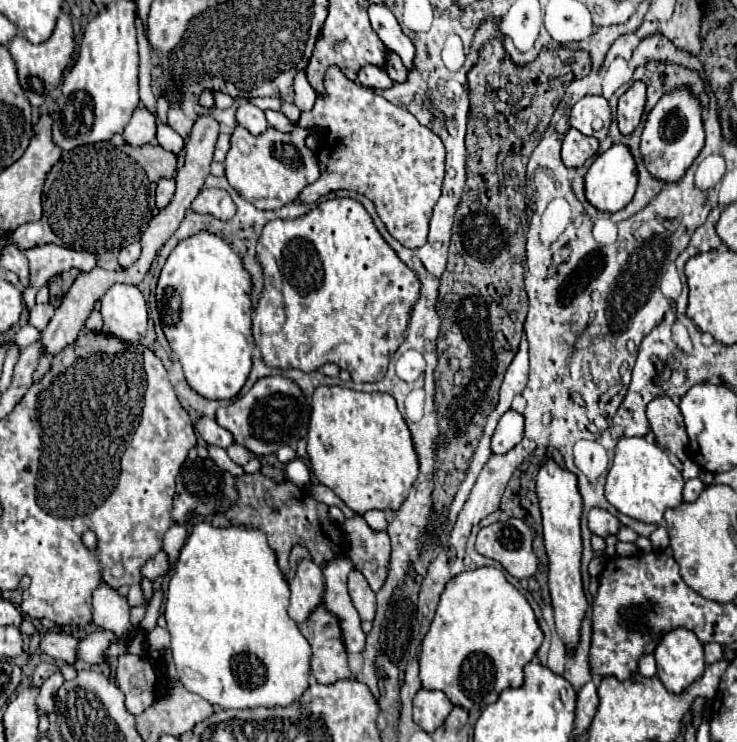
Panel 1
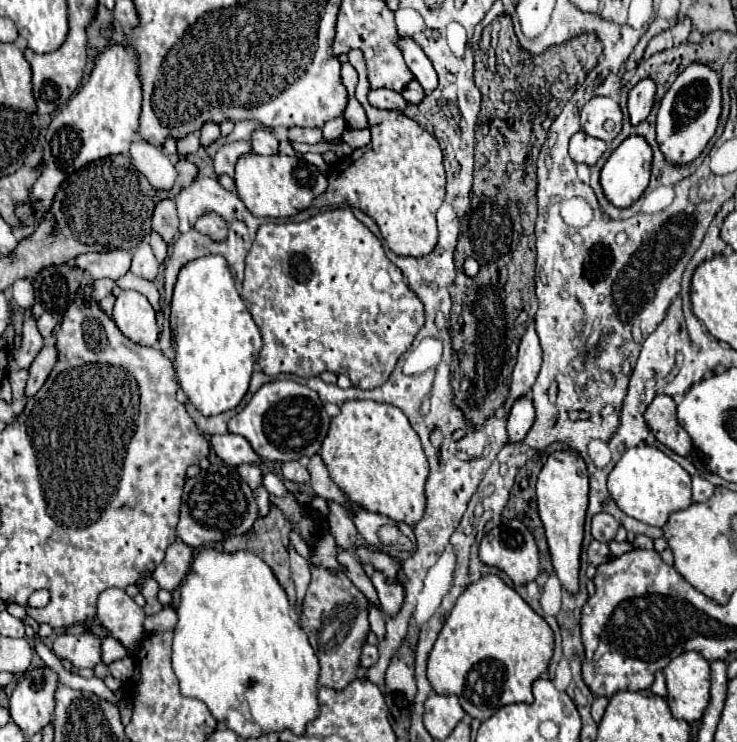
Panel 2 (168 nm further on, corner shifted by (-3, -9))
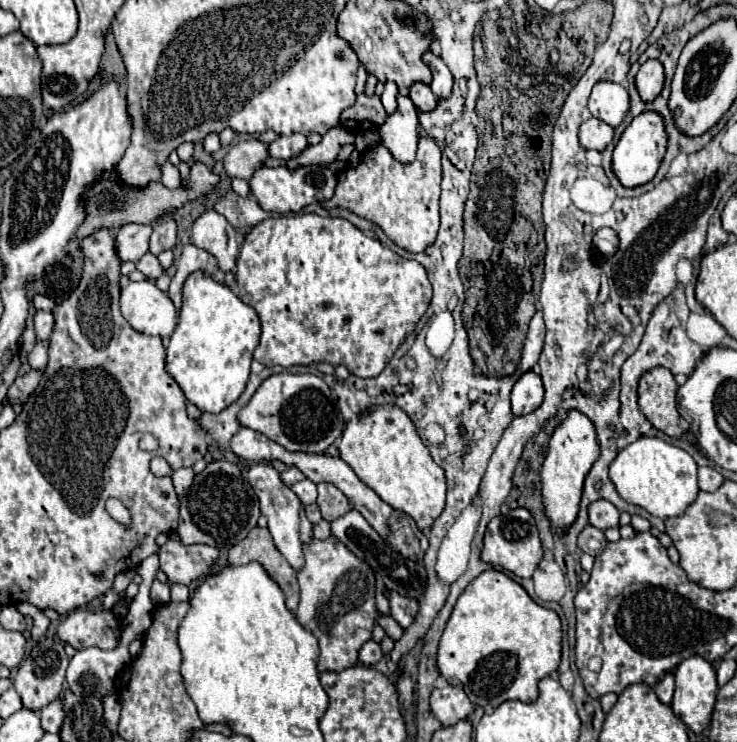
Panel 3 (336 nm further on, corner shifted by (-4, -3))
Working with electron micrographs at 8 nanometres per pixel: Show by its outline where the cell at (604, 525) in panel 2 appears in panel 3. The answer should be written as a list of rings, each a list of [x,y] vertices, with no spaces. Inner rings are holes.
[[[594,501],[588,507],[588,515],[590,515],[590,525],[594,525],[600,531],[606,531],[610,527],[618,527],[618,517],[620,511],[610,503],[610,501]]]

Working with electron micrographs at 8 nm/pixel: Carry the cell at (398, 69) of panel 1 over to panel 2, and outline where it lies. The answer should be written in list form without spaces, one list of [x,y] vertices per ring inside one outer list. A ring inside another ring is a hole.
[[[413,79],[405,89],[403,89],[403,97],[405,97],[405,101],[407,103],[421,103],[423,101],[423,97],[425,97],[425,91],[421,89],[421,85],[419,85],[419,81],[417,79]]]

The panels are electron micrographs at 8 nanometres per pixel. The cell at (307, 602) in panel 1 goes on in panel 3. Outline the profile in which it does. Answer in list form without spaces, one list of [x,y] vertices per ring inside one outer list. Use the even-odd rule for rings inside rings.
[[[256,463],[248,469],[248,481],[254,487],[254,493],[260,499],[260,511],[262,515],[268,517],[268,529],[272,533],[272,539],[278,547],[278,551],[284,555],[284,559],[294,567],[294,571],[304,569],[304,553],[302,553],[302,541],[298,533],[300,525],[300,499],[282,483],[280,473],[266,465],[266,463]]]

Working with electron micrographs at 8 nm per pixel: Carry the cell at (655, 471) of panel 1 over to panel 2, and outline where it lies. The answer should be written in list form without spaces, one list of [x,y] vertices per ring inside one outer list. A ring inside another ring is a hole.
[[[645,443],[623,453],[623,457],[615,463],[613,471],[609,473],[607,487],[613,501],[623,513],[653,527],[663,527],[673,511],[687,509],[693,503],[691,475],[671,457],[667,457],[661,449]]]

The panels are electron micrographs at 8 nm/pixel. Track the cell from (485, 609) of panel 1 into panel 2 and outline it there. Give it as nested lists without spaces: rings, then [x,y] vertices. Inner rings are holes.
[[[485,575],[461,593],[453,611],[449,613],[429,655],[427,677],[439,695],[457,695],[465,713],[483,721],[503,705],[533,703],[531,685],[549,669],[553,647],[553,629],[547,625],[547,621],[537,615],[515,589],[507,587],[501,577]]]

